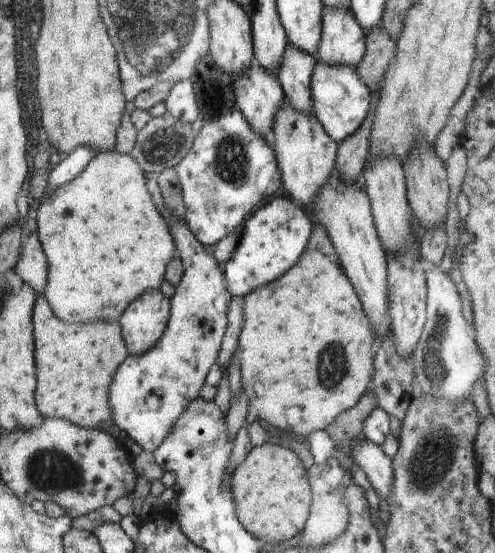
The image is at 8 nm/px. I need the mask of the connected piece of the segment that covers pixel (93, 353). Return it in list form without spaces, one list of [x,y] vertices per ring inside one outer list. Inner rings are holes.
[[[40,295],[34,307],[34,357],[37,383],[34,395],[45,418],[69,420],[78,427],[98,429],[112,424],[109,387],[117,367],[128,357],[125,337],[118,321],[69,325],[53,317],[50,305]]]

